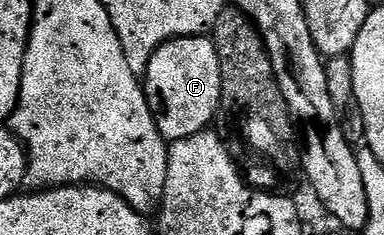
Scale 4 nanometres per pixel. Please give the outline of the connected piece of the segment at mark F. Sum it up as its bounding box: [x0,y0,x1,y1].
[143,35,221,141]

